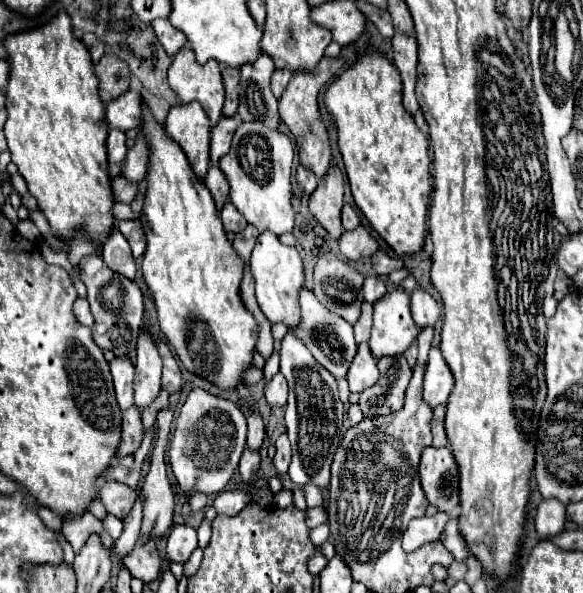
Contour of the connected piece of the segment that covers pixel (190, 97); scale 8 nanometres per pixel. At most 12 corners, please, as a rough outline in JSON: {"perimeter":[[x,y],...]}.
{"perimeter":[[185,45],[169,67],[181,103],[201,103],[219,121],[225,91],[219,63],[195,61]]}

